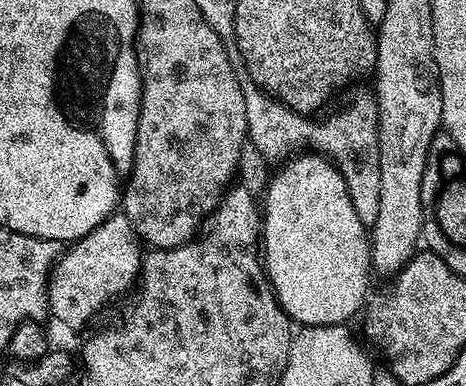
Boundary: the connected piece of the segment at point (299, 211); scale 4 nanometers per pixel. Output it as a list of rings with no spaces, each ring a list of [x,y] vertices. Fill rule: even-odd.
[[[300,152],[281,166],[284,167],[277,174],[275,171],[269,177],[268,188],[262,195],[262,261],[268,283],[293,323],[301,327],[347,323],[347,318],[354,317],[359,310],[361,313],[370,294],[368,274],[373,269],[369,227],[362,224],[350,200],[346,180],[342,180],[331,158],[319,152]]]

